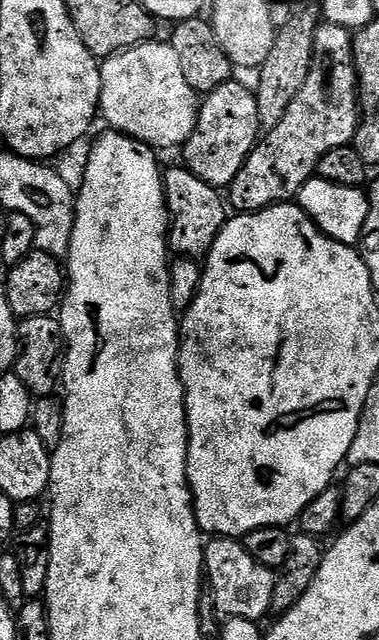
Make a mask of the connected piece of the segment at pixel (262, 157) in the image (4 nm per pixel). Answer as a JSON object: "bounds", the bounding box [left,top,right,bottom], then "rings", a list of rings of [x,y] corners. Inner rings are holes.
{"bounds":[229,24,359,214],"rings":[[[320,24],[315,33],[311,75],[297,100],[289,104],[285,120],[266,131],[255,151],[245,160],[241,172],[231,181],[229,206],[241,214],[256,214],[269,206],[298,199],[301,188],[316,177],[319,161],[333,148],[350,146],[359,127],[359,81],[353,60],[352,31],[337,24]]]}

